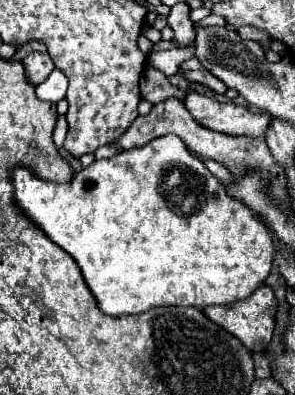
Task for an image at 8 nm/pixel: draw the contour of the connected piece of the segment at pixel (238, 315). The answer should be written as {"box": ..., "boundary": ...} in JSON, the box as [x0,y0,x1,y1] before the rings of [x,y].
{"box":[204,285,278,353],"boundary":[[[262,285],[258,287],[252,297],[244,299],[244,301],[236,301],[232,305],[212,305],[208,309],[204,309],[204,315],[210,317],[210,321],[218,323],[220,327],[224,327],[228,333],[232,333],[236,339],[240,339],[250,351],[260,353],[264,351],[270,341],[272,341],[272,333],[274,333],[274,315],[278,309],[278,301],[272,293],[270,287]]]}

